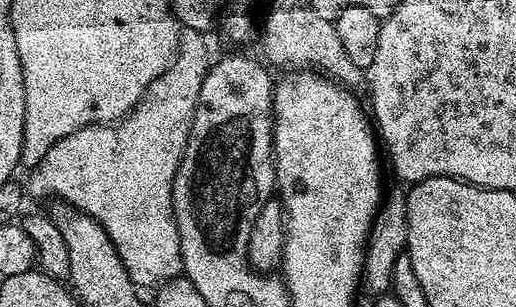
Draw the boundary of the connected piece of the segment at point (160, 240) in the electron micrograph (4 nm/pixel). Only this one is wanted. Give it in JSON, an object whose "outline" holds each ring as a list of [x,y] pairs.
{"outline":[[[183,29],[179,34],[179,50],[175,52],[170,67],[147,88],[145,95],[122,121],[86,125],[81,131],[73,131],[73,135],[65,135],[53,143],[53,147],[45,151],[45,159],[30,170],[30,196],[32,193],[35,197],[55,197],[51,199],[72,205],[101,223],[109,239],[113,239],[113,247],[117,247],[117,255],[121,255],[121,263],[125,263],[125,271],[129,271],[129,279],[133,279],[136,287],[158,287],[183,273],[181,239],[171,202],[173,179],[187,146],[197,99],[201,95],[201,83],[205,83],[205,75],[213,64],[207,39],[196,29]]]}

